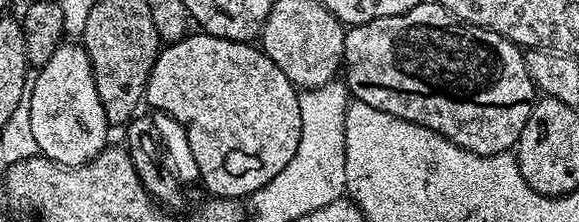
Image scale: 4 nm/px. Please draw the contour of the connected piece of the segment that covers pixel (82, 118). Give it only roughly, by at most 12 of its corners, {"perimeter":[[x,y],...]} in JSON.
{"perimeter":[[85,48],[37,71],[39,153],[63,168],[99,156],[108,125]]}

